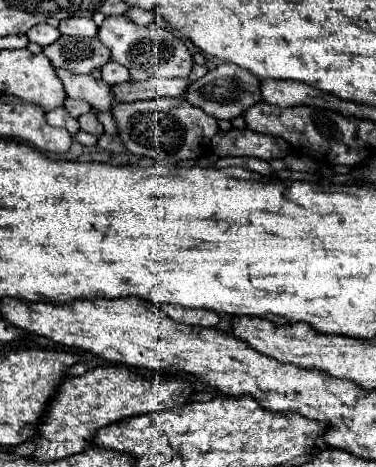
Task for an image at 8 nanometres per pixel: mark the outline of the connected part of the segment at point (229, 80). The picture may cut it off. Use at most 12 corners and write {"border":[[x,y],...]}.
{"border":[[220,63],[184,97],[216,119],[262,101],[260,79]]}

